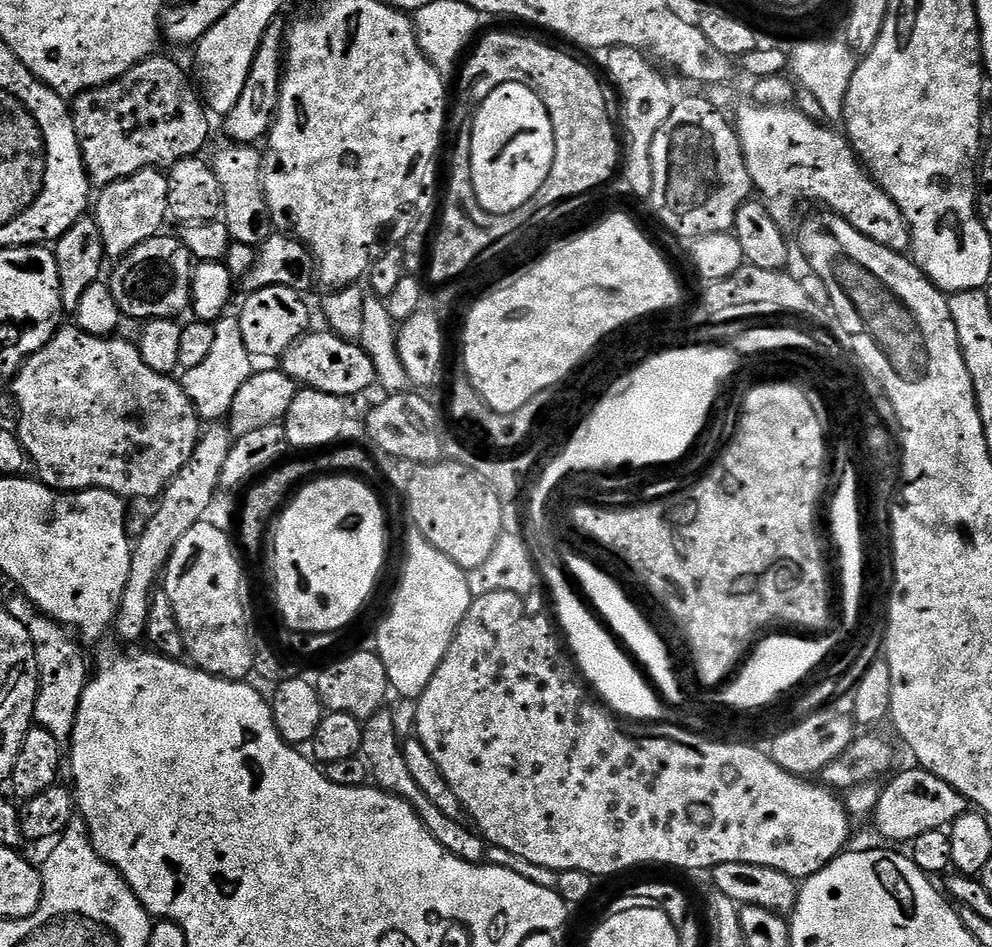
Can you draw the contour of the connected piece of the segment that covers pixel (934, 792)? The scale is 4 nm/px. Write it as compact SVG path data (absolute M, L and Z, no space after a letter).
M911 767L898 773L888 785L885 783L880 789L874 821L877 830L888 840L911 842L918 838L918 834L939 828L947 829L970 808L968 799L958 794L950 782L942 782L942 778L930 774L925 768Z

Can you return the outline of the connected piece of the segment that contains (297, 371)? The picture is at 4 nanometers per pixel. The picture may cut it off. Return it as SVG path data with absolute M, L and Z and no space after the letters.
M331 330L309 331L300 337L294 346L284 351L282 371L297 385L313 388L341 398L360 396L368 387L377 383L374 362L359 344L337 336Z

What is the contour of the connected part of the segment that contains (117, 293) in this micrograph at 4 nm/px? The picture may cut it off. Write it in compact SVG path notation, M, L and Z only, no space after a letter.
M161 234L134 246L126 255L115 261L110 287L121 316L136 320L170 320L179 312L188 312L192 302L192 270L194 261L190 250L179 235Z

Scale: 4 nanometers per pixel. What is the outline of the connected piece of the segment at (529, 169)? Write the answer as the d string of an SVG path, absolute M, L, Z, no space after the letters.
M498 84L494 94L480 103L470 120L472 130L472 173L478 202L490 214L510 214L546 182L555 160L554 128L542 98L526 85Z

